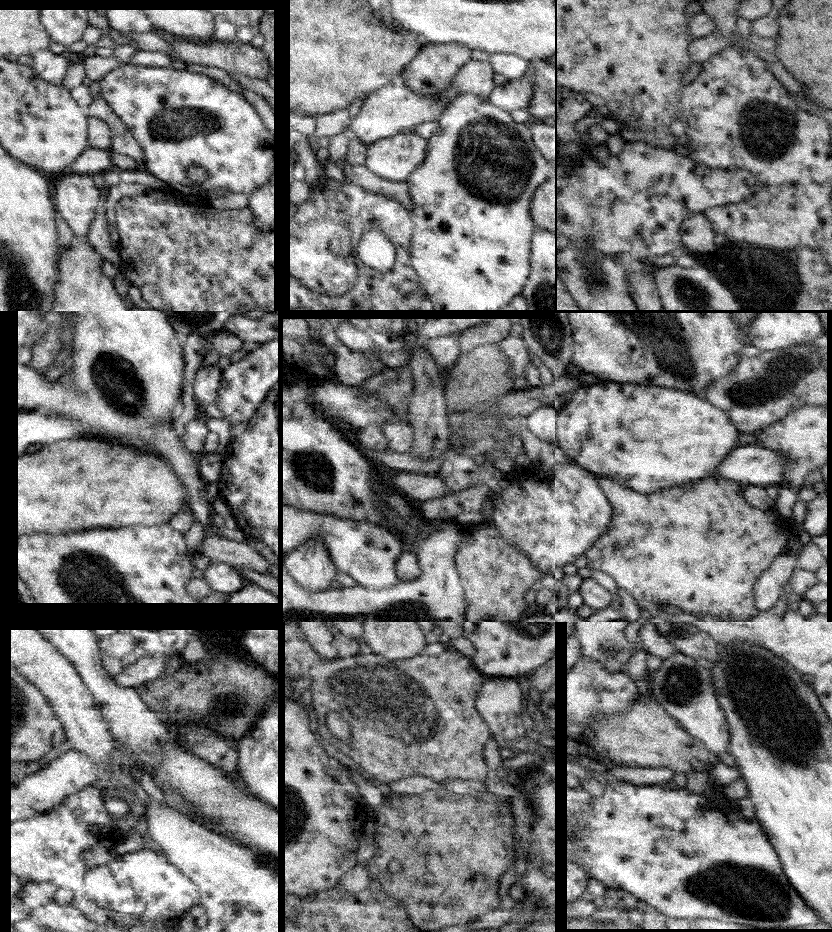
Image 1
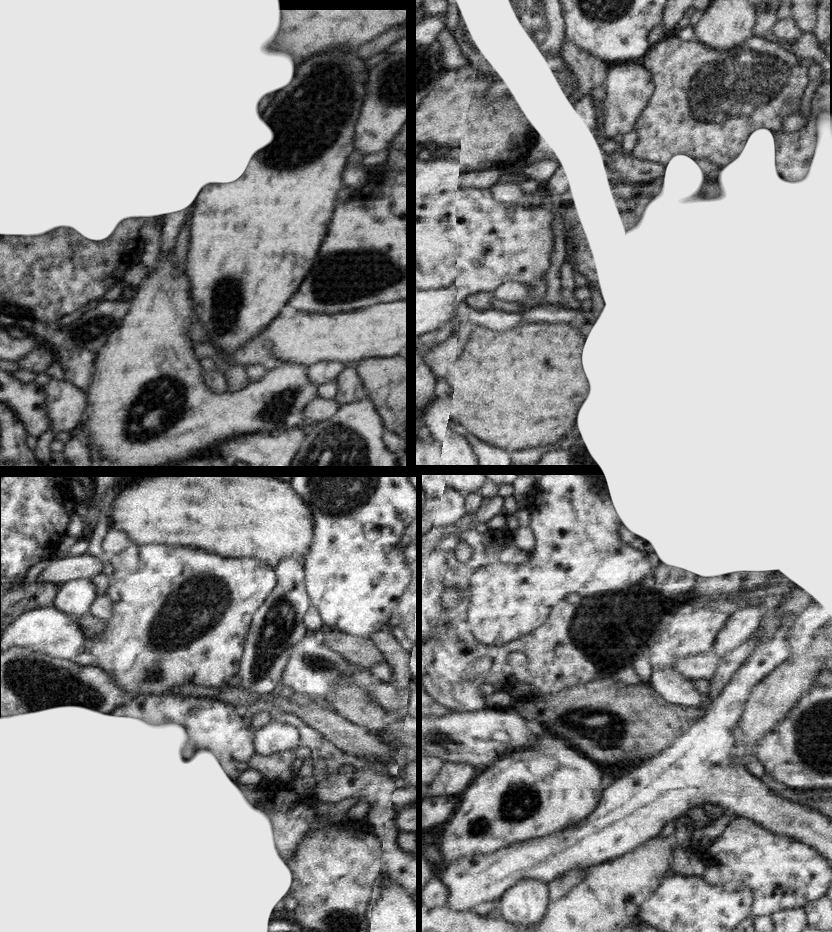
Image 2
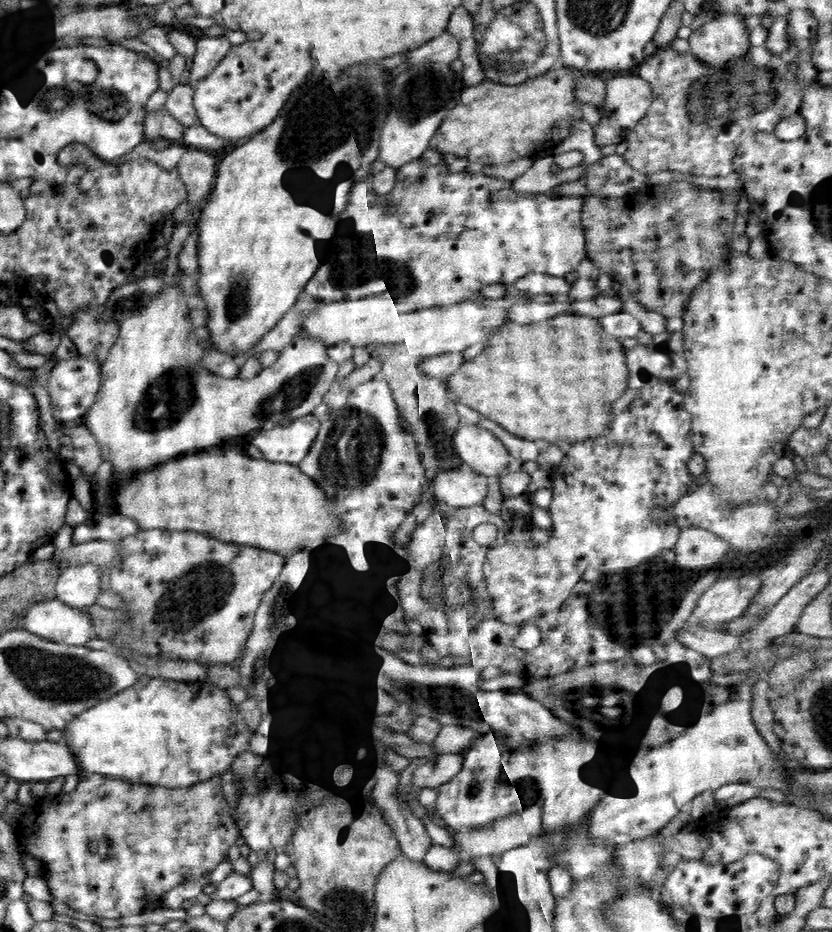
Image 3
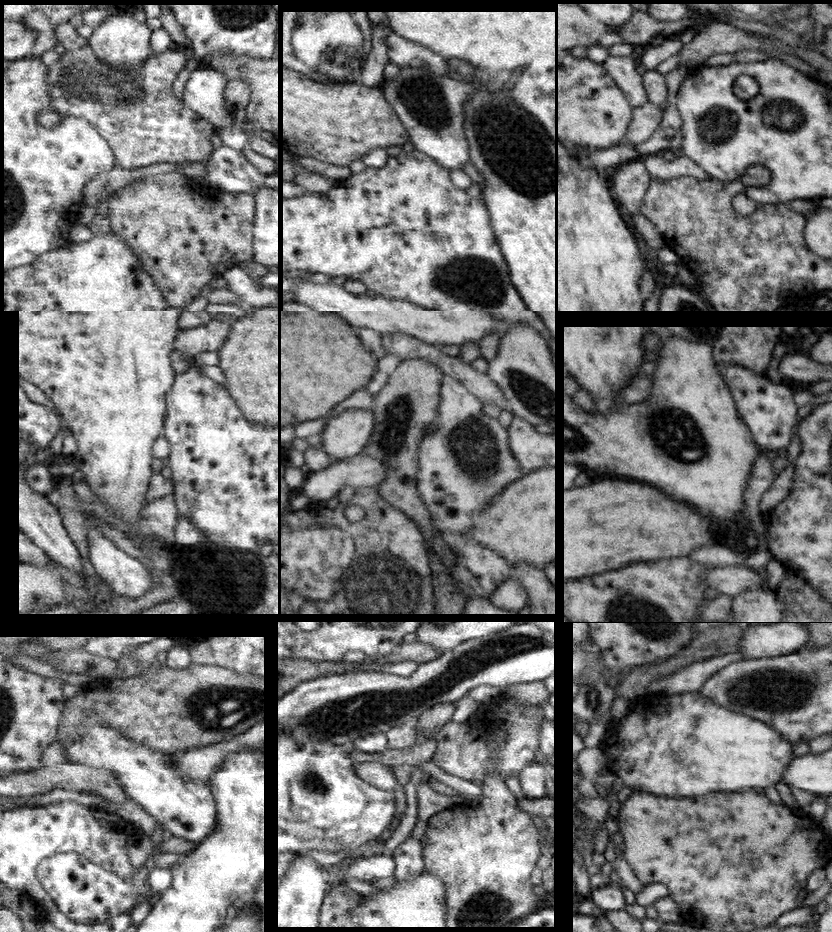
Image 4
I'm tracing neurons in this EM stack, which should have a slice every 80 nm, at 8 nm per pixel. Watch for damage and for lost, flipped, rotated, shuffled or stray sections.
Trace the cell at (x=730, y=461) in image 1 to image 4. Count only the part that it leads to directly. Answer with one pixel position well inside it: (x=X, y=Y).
(x=823, y=774)

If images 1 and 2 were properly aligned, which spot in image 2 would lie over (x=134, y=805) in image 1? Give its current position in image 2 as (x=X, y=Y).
(x=695, y=829)

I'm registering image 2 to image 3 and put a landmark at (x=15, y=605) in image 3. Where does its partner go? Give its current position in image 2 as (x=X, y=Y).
(x=17, y=618)

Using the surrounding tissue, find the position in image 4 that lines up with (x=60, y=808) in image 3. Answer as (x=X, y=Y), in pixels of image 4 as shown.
(x=785, y=822)

